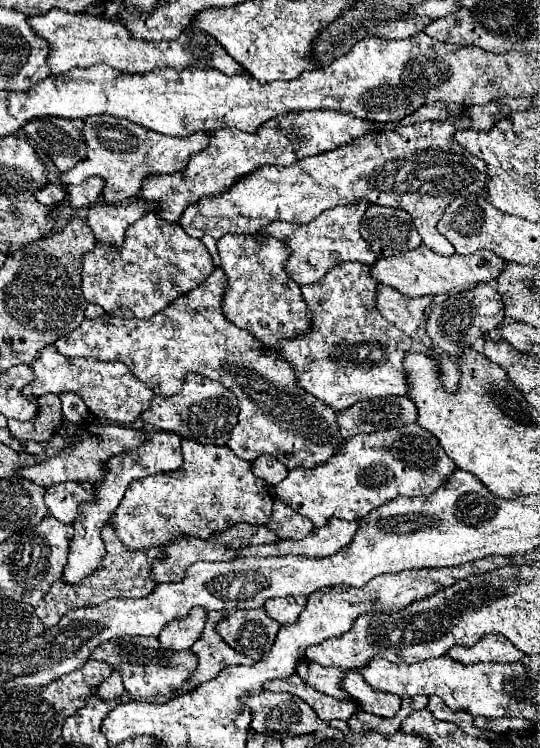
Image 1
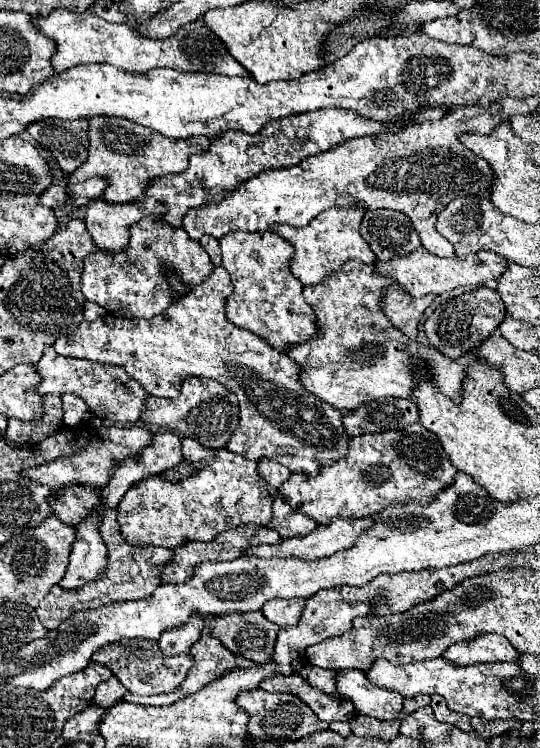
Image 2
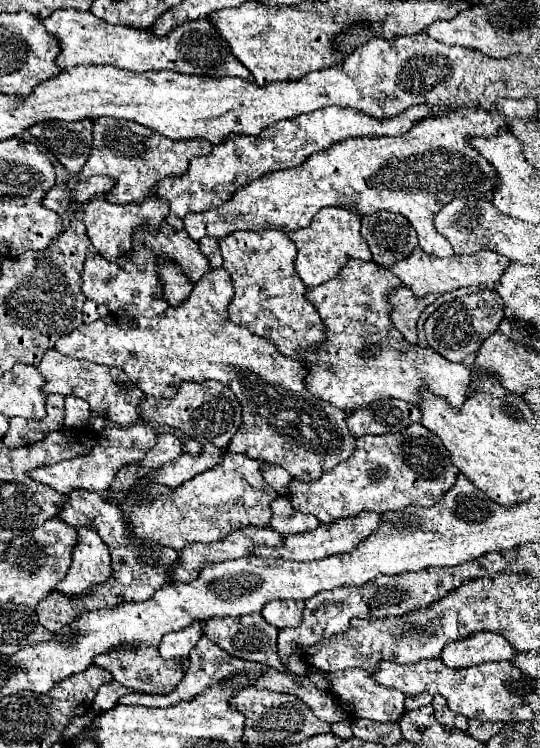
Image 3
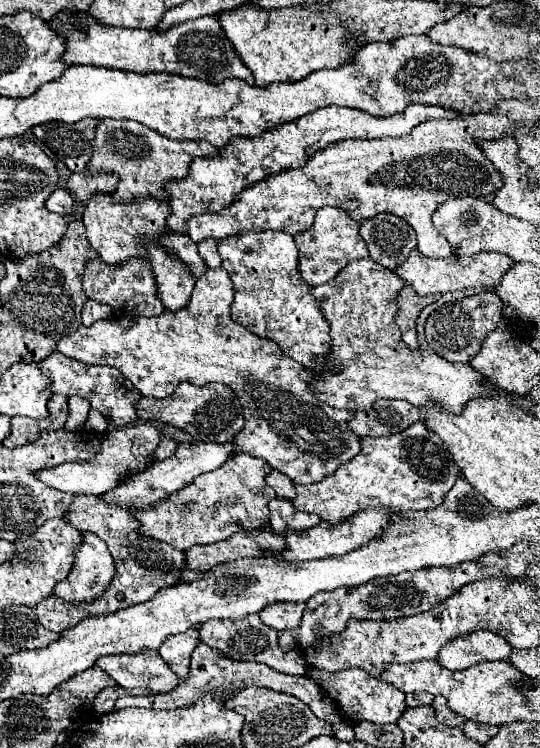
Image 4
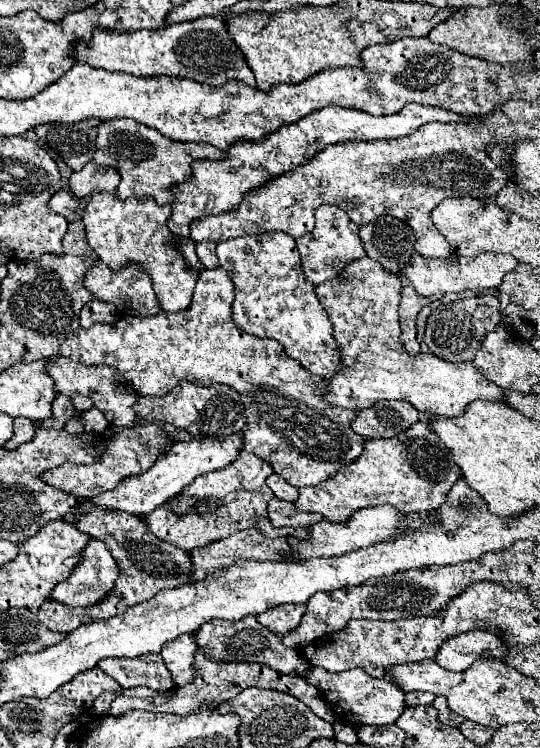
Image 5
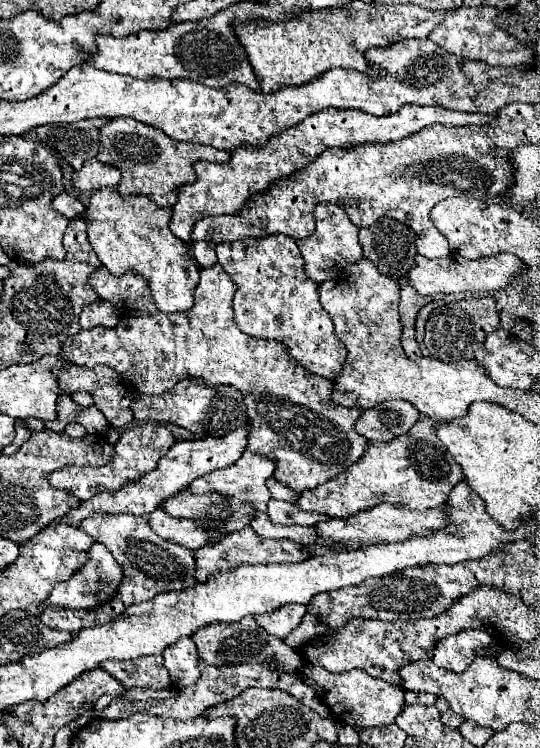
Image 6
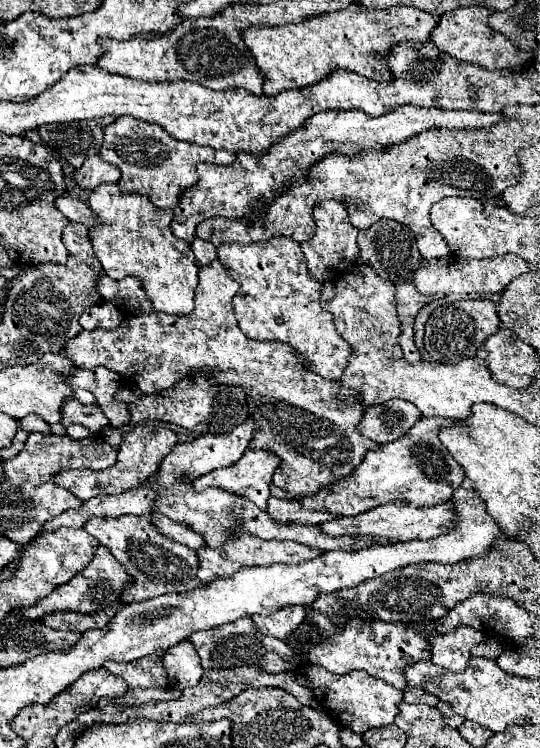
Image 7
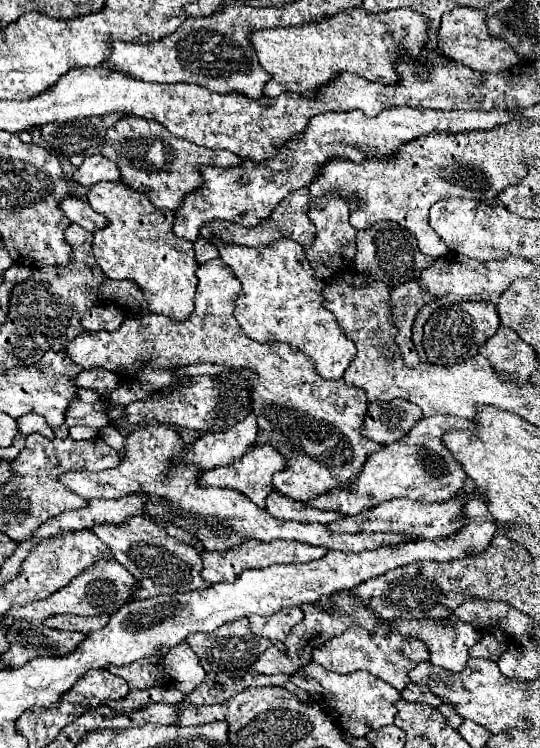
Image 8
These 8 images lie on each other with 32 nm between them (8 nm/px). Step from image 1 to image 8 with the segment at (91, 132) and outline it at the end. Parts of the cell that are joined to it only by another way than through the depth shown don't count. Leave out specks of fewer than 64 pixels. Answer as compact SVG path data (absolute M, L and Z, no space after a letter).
M124 116L112 128L108 128L102 156L118 164L122 172L122 184L126 184L136 192L148 194L150 200L156 204L156 208L168 208L168 210L178 208L184 194L200 188L202 184L198 174L200 164L210 164L220 168L240 164L240 158L234 152L212 150L192 144L188 140L180 140L172 136L162 124L136 116Z

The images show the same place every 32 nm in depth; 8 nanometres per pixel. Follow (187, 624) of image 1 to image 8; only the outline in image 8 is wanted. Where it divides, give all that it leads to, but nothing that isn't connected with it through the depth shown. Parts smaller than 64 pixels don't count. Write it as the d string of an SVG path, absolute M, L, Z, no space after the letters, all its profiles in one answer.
M186 642L174 646L164 656L164 670L166 670L168 686L174 686L184 694L196 688L204 680L204 674L206 674L204 668L200 666L198 656Z

